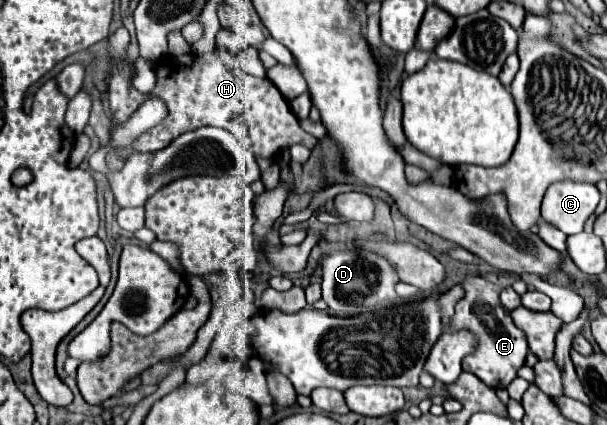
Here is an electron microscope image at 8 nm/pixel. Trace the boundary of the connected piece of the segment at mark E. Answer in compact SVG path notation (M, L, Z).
M467 276L463 288L465 296L457 302L455 314L445 330L451 332L453 328L469 328L469 332L477 336L477 348L465 356L463 370L477 374L479 380L483 380L487 386L505 388L517 376L517 370L525 364L525 356L529 352L525 334L513 324L509 312L505 312L501 306L499 292L491 282L483 280L481 276Z

